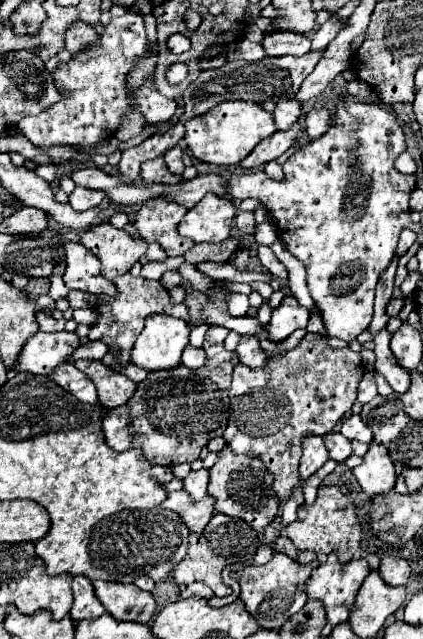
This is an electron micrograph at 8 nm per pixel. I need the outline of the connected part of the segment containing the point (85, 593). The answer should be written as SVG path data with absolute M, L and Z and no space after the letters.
M74 577L72 581L72 595L74 595L74 605L70 609L70 617L74 621L84 621L84 619L98 619L100 615L106 613L98 597L94 595L94 585L86 577Z

